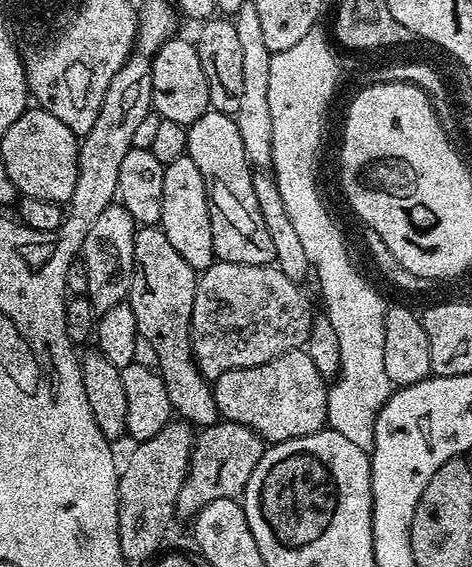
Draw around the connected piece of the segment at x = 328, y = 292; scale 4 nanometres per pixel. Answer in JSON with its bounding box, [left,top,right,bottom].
[269,26,393,453]

